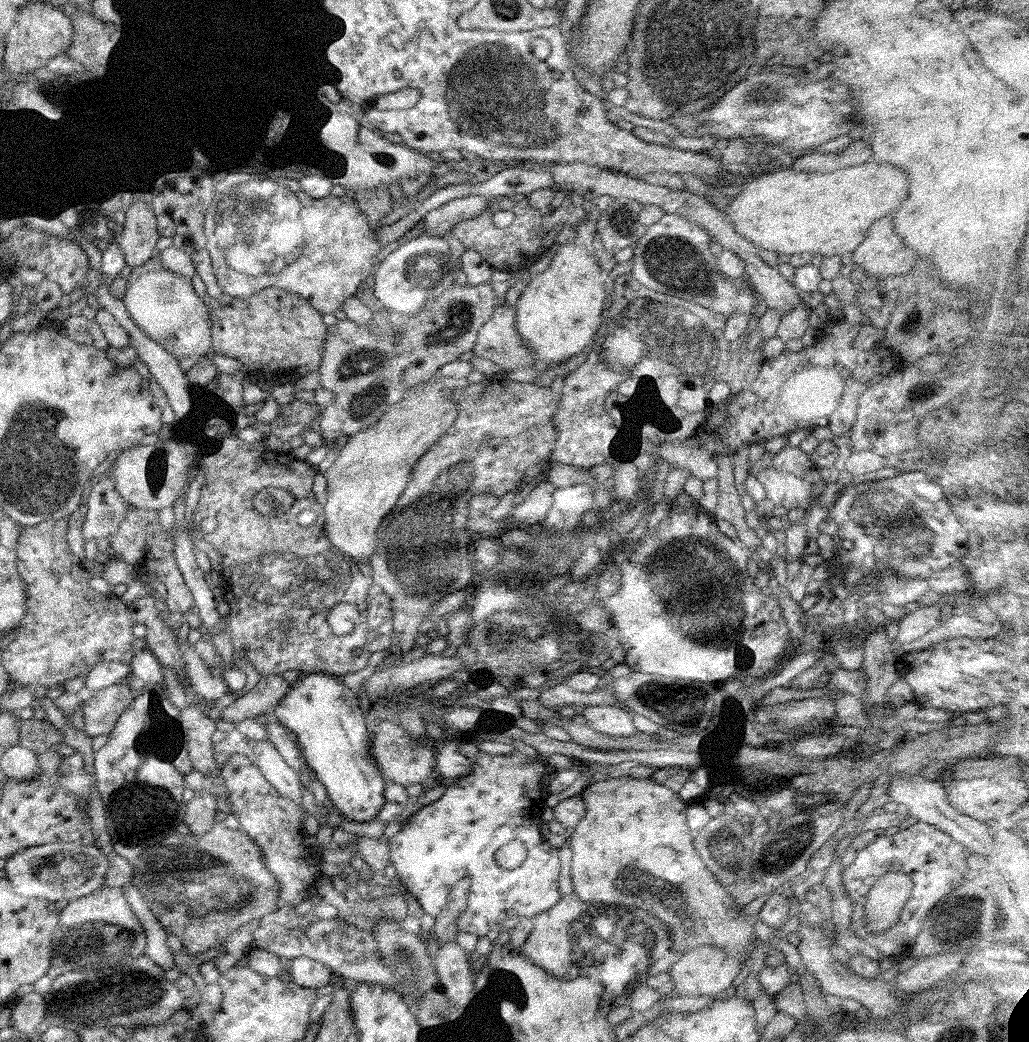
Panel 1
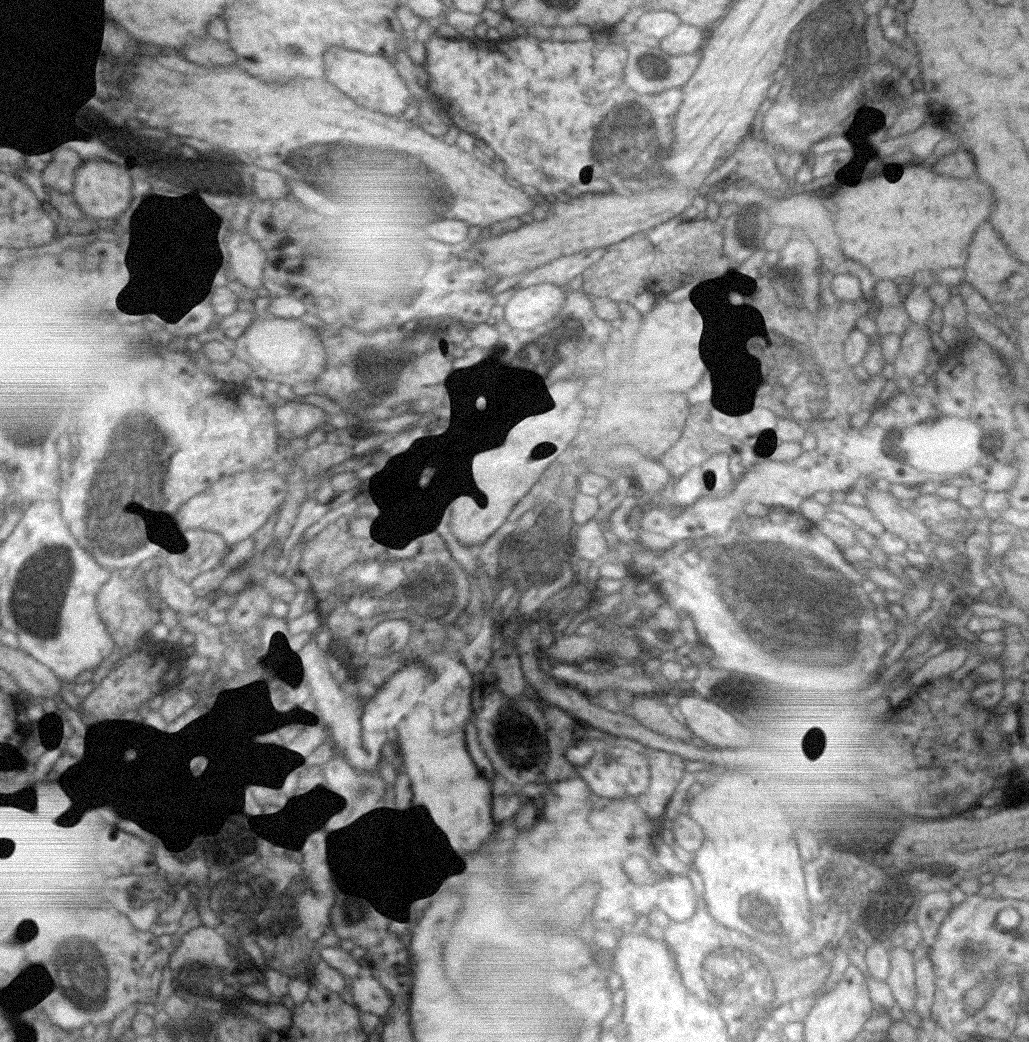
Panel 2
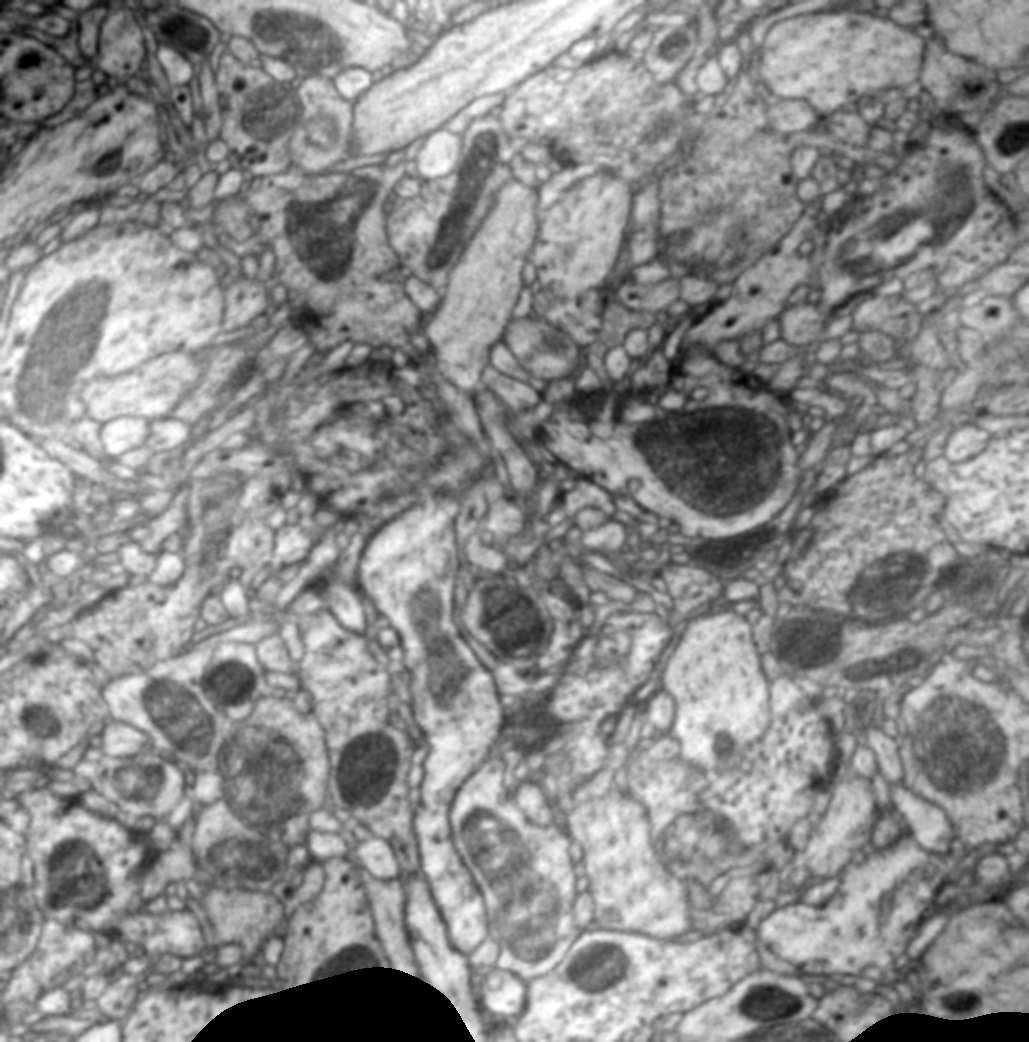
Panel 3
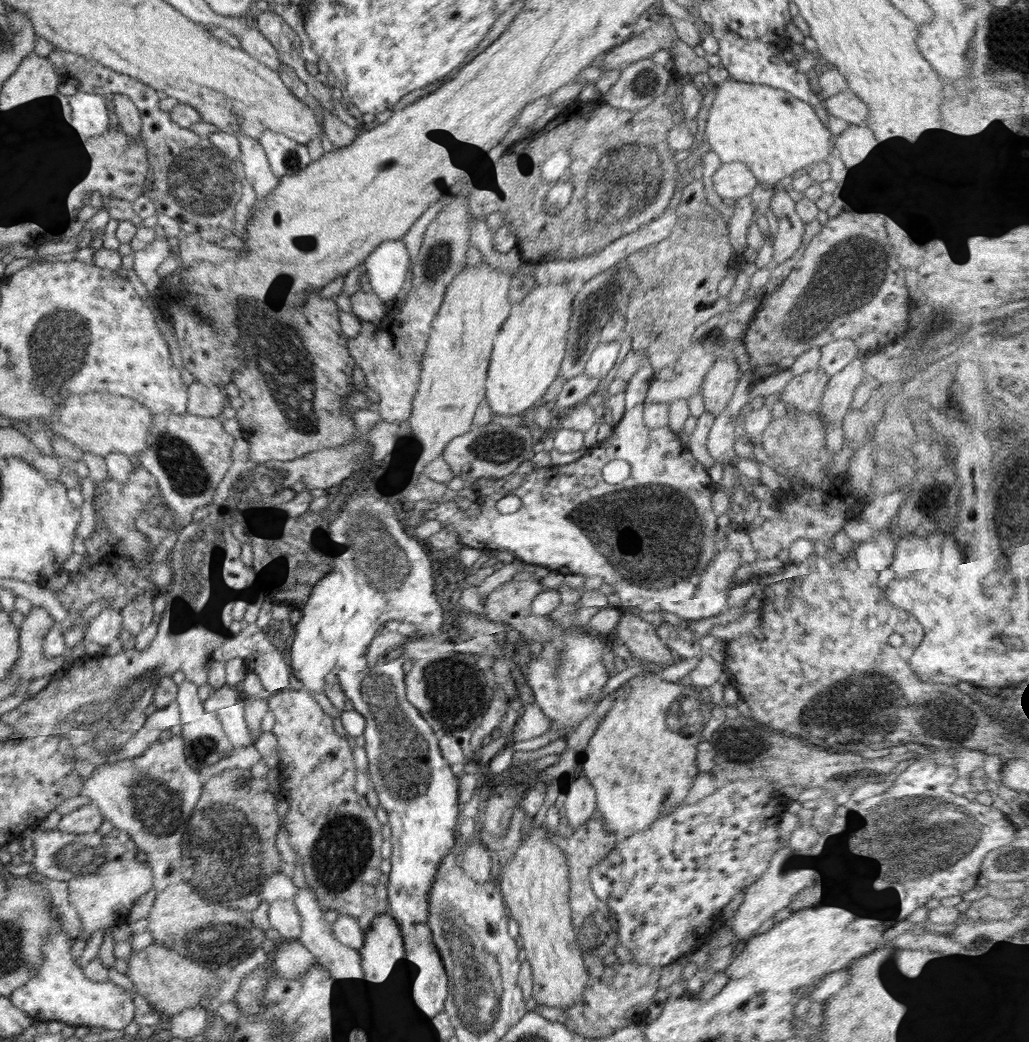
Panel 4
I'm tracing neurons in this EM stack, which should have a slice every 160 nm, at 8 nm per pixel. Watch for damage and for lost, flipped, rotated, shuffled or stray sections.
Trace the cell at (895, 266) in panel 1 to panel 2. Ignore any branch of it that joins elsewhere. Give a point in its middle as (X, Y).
(989, 264)

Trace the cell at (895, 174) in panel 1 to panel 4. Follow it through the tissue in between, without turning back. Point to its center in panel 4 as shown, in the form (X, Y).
(771, 133)

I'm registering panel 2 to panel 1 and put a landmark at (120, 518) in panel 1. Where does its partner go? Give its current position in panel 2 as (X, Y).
(212, 551)

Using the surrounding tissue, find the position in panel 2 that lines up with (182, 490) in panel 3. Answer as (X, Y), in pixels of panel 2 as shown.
(221, 619)

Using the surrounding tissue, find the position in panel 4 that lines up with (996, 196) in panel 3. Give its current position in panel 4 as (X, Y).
(897, 287)

